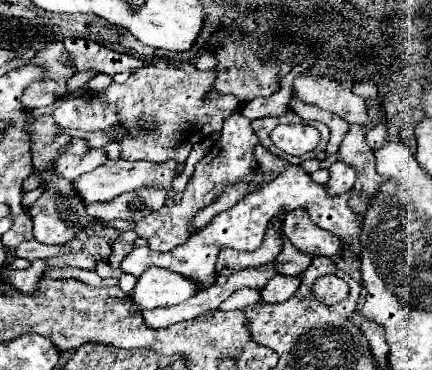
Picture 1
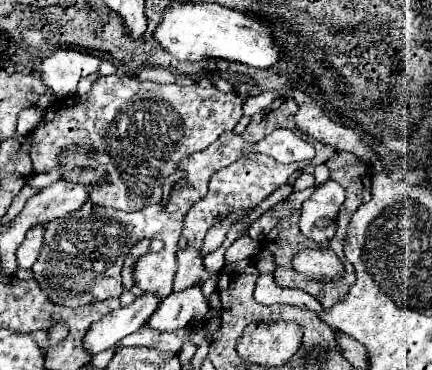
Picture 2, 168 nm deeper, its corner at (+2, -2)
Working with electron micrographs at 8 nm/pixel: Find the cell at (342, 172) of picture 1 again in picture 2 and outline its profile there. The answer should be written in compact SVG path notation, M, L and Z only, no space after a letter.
M326 180L300 208L300 232L306 238L314 238L318 244L326 244L334 238L334 228L316 228L318 218L336 218L340 205L345 200L345 190L334 180Z

